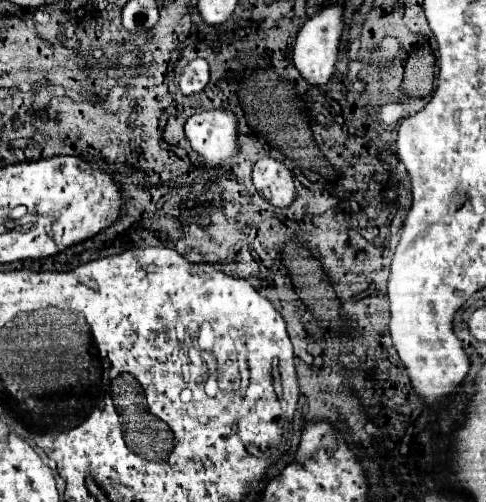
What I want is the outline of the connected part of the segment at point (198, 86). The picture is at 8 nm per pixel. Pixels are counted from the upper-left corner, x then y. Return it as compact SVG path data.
M186 68L180 76L180 82L178 82L178 88L184 96L190 96L190 94L196 94L196 92L202 92L206 88L210 80L210 74L190 74L190 68Z

